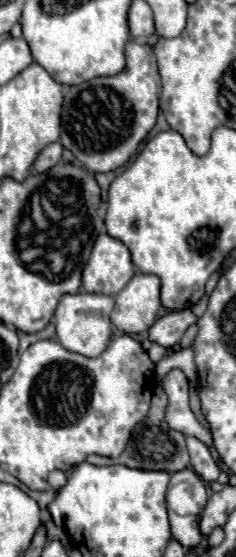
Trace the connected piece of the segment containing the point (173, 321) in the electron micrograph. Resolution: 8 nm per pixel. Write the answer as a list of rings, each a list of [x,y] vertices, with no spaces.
[[[180,310],[180,312],[168,312],[166,316],[158,318],[154,326],[148,330],[150,342],[156,342],[160,346],[174,346],[180,342],[182,334],[190,324],[196,322],[196,316],[192,310]]]

